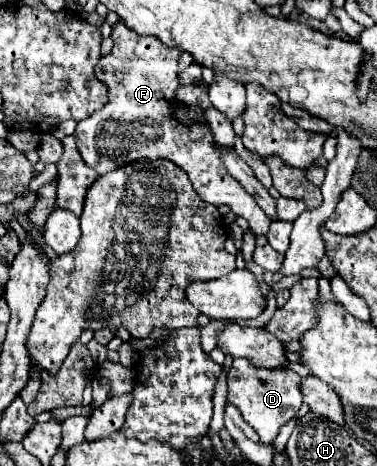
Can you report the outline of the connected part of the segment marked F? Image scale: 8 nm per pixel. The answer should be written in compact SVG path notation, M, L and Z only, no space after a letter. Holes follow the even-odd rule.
M123 22L113 26L111 38L115 42L111 54L103 56L95 68L99 80L109 86L109 102L89 118L81 120L73 134L85 164L99 174L107 174L137 160L171 160L187 172L195 192L207 204L227 204L235 216L249 222L255 234L265 234L271 220L257 206L253 196L225 170L225 164L213 146L209 126L193 122L189 108L175 96L179 88L177 58L181 50L169 50L159 38L141 36ZM109 76L119 76L119 80Z

